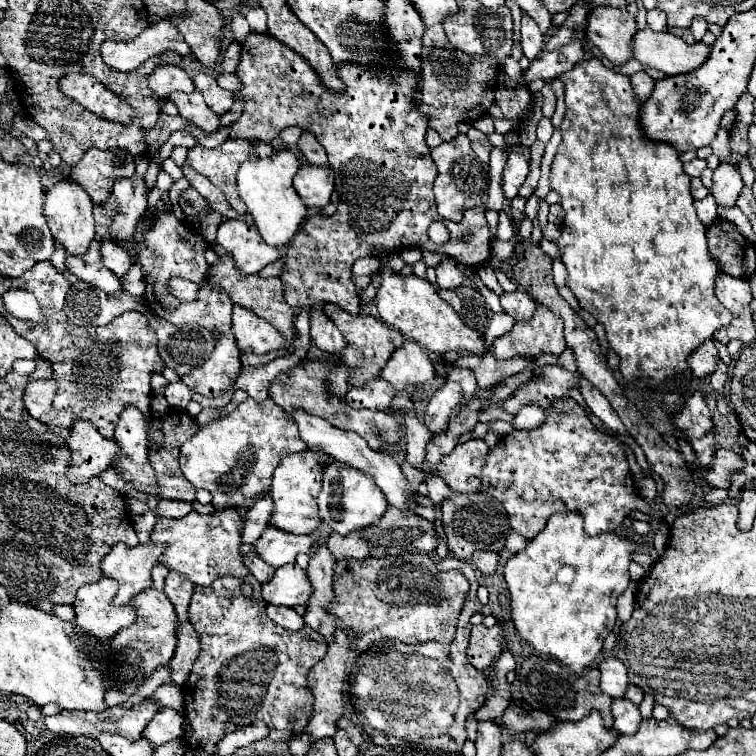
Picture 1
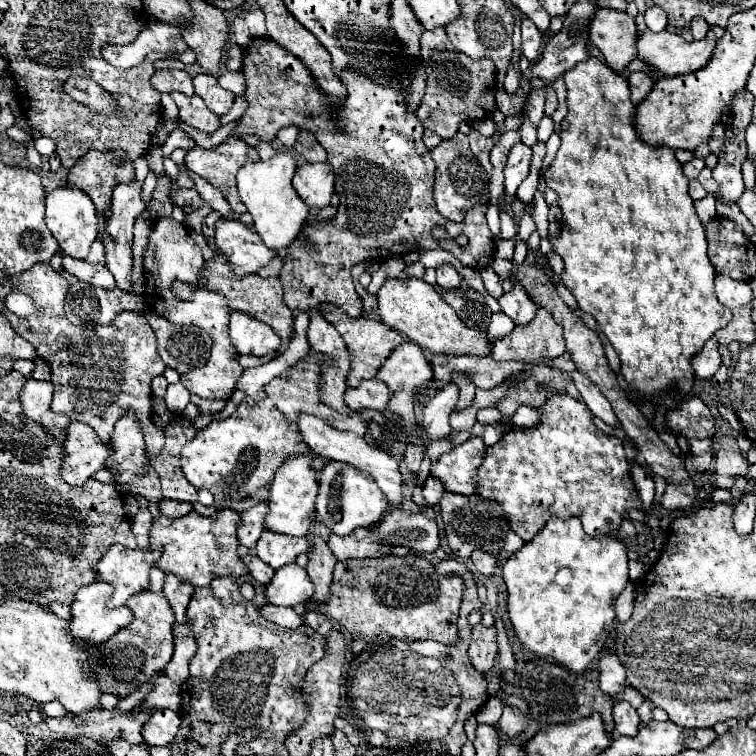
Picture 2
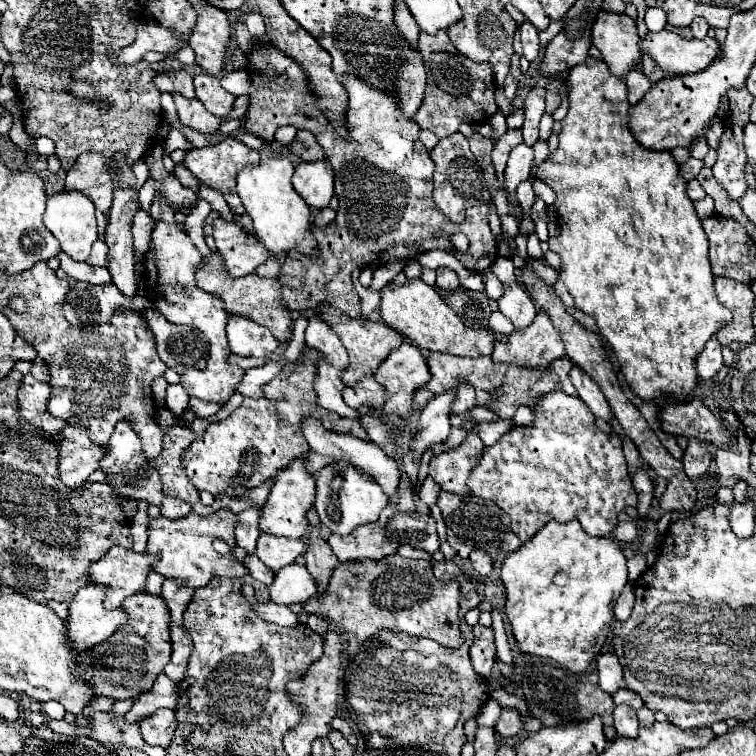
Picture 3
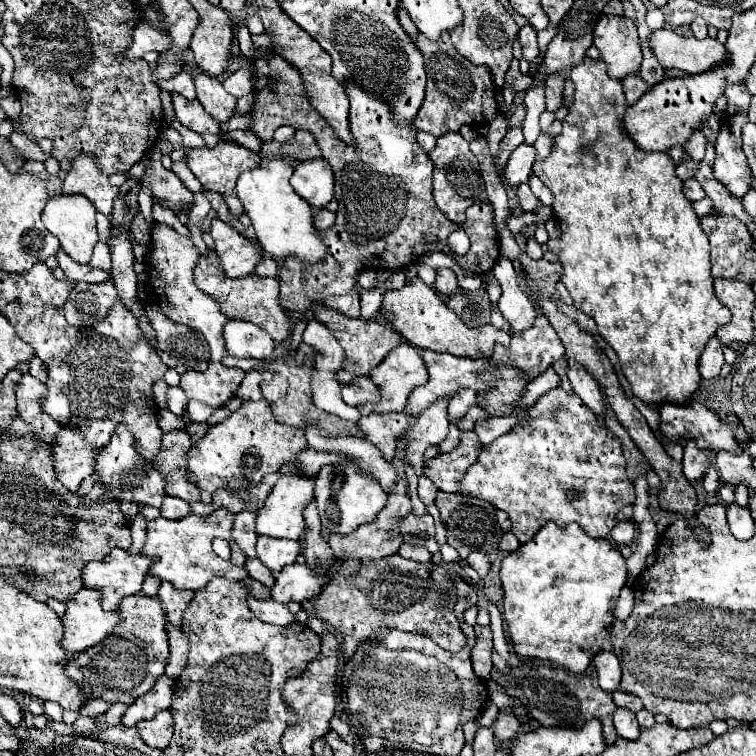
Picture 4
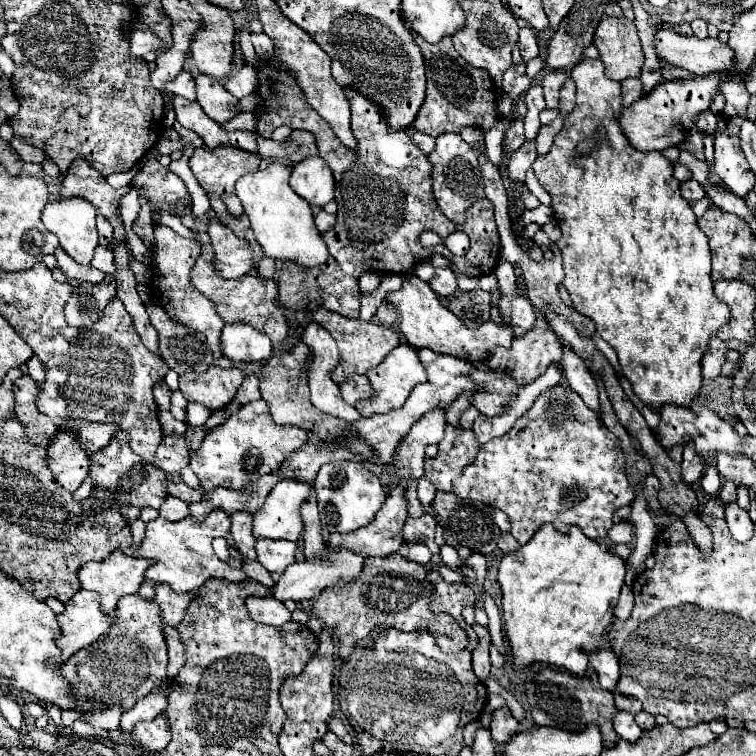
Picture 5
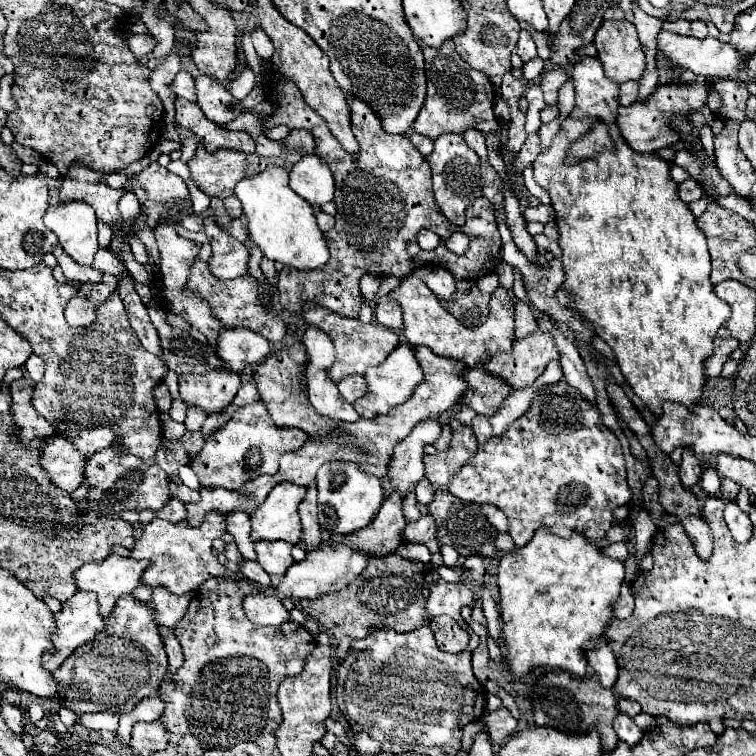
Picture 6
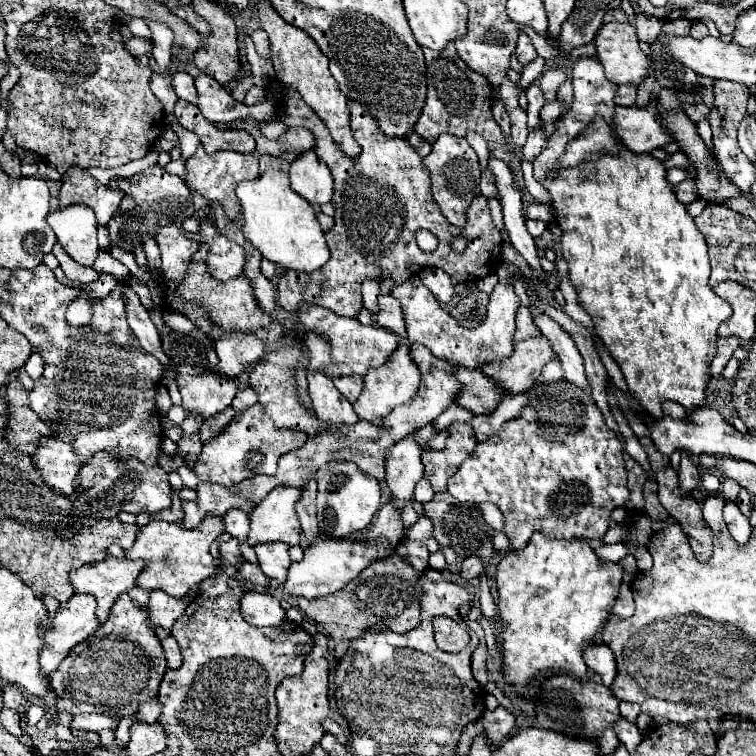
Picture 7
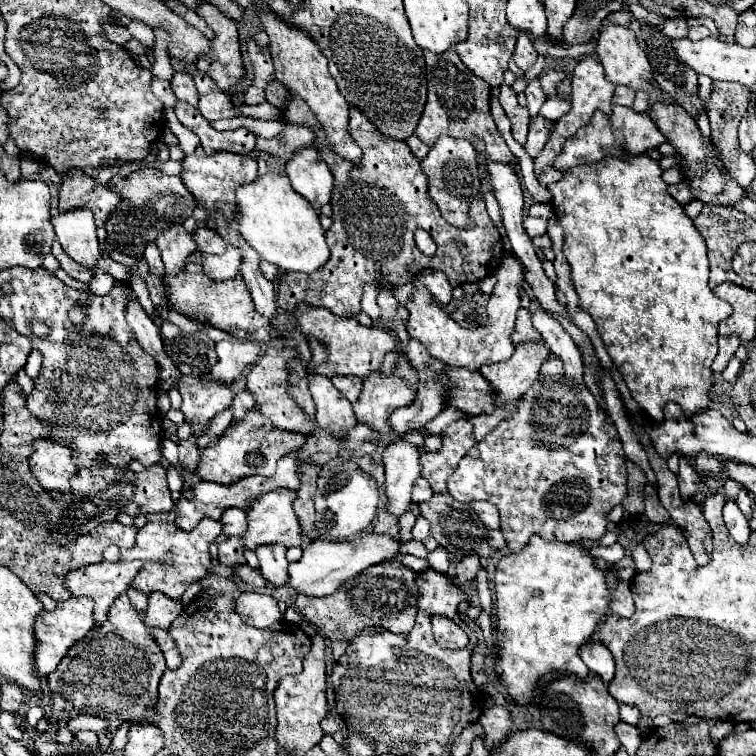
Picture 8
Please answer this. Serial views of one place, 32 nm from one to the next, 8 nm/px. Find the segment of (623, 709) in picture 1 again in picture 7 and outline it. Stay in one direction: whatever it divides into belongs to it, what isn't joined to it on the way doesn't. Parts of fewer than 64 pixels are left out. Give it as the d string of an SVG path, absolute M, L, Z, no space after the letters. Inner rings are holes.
M618 718L618 720L614 722L614 730L616 730L620 742L626 744L626 748L628 748L630 752L636 750L636 746L638 746L640 740L642 740L642 732L638 730L638 726L636 726L634 722L630 722L630 720L626 720L626 718Z

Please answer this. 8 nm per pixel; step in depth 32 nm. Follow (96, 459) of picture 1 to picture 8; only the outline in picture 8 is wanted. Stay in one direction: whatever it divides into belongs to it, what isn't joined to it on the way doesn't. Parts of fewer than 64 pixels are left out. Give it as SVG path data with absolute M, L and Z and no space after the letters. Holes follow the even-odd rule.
M40 438L34 442L34 454L28 460L44 488L70 494L70 480L78 468L72 462L72 450L66 444Z

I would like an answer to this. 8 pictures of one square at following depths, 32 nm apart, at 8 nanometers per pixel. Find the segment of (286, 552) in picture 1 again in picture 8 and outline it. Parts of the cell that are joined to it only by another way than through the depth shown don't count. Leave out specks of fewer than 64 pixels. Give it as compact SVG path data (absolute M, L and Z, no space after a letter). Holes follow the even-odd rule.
M264 544L256 548L260 560L260 572L264 578L276 586L284 586L288 580L288 560L284 544Z

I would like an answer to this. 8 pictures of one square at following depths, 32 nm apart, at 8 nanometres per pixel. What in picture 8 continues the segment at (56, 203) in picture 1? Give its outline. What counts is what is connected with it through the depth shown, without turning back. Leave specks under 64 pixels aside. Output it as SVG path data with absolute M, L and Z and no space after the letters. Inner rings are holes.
M70 208L50 216L50 224L64 252L78 264L92 268L100 256L92 212L88 208Z

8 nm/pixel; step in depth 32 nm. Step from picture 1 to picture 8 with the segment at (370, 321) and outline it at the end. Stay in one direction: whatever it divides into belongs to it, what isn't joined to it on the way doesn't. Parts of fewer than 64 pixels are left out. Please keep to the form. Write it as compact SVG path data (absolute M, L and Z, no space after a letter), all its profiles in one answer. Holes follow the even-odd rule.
M302 304L298 308L298 312L294 312L298 316L298 324L302 328L302 332L306 336L314 336L318 340L322 340L328 348L328 362L320 364L314 372L324 374L328 378L332 376L368 376L368 372L378 370L384 362L384 356L396 348L396 336L390 330L384 328L376 328L376 326L360 326L356 318L342 318L336 316L332 312L328 312L326 308L318 308L318 306L308 306Z

